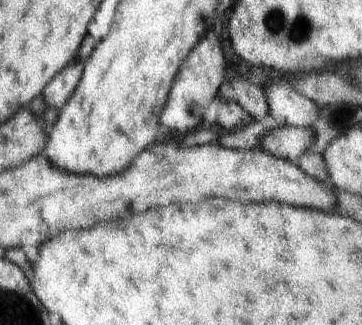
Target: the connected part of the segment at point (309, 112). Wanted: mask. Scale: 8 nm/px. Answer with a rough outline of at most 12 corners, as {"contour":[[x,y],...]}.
{"contour":[[273,82],[264,92],[279,127],[310,126],[321,107]]}

